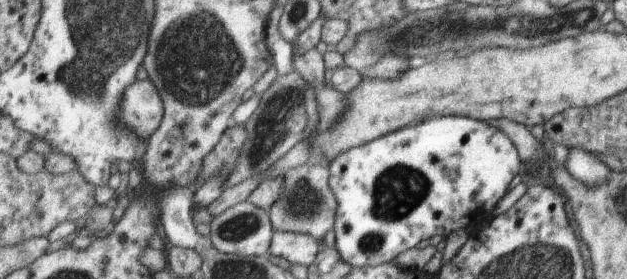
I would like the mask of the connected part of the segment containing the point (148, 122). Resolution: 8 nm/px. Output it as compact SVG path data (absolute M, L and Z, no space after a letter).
M149 77L148 80L136 80L127 87L123 105L124 119L127 125L138 133L140 140L148 141L163 123L163 97Z

